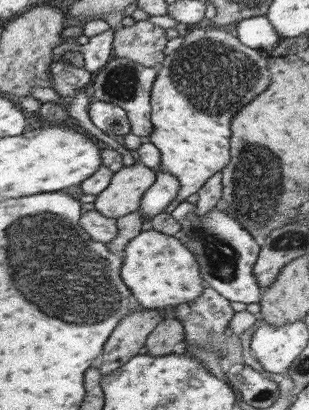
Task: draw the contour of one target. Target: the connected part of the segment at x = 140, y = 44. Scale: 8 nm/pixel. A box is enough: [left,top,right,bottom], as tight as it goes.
[112,21,166,67]

